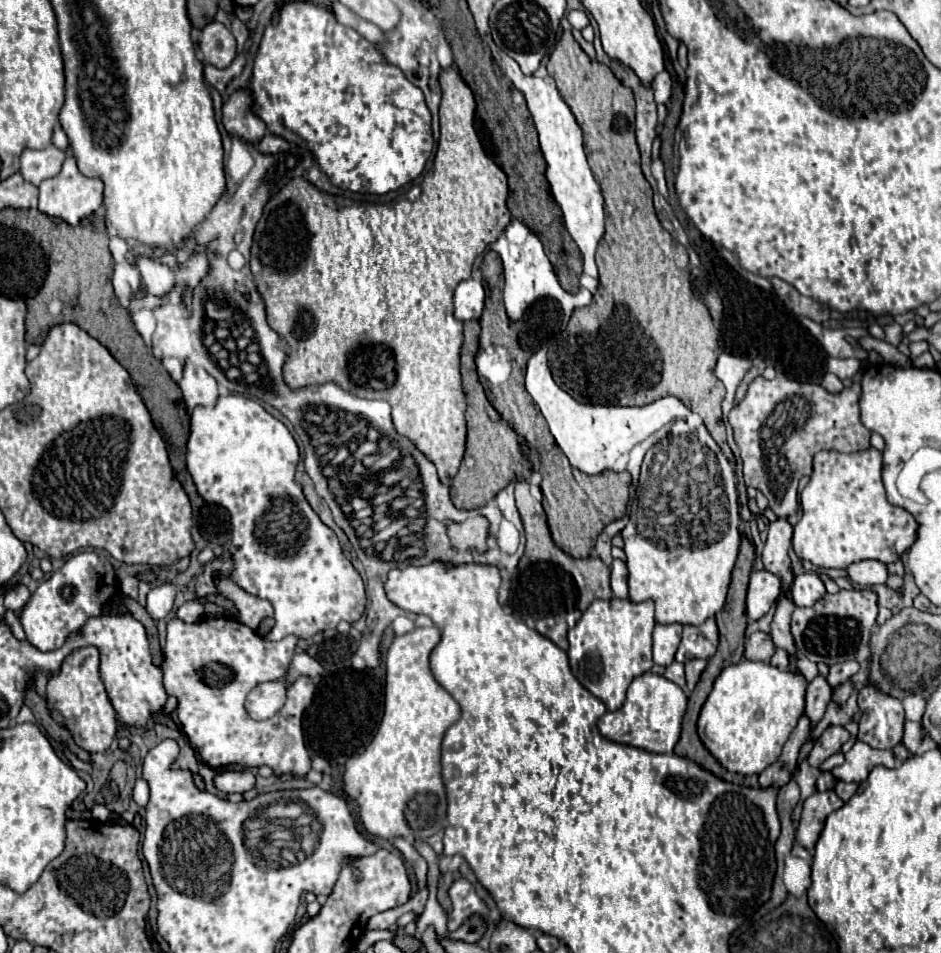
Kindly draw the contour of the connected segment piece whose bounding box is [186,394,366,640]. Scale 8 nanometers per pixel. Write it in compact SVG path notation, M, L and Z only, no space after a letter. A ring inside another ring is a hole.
M240 394L220 396L214 408L198 406L192 412L186 464L198 488L198 494L206 502L220 504L230 514L230 554L234 560L234 570L228 578L244 592L268 600L274 608L276 624L266 638L282 640L288 634L310 638L328 628L336 628L340 620L354 624L362 616L366 604L362 578L352 562L342 554L334 530L330 530L318 518L318 514L306 502L302 486L298 486L298 482L294 480L298 446L290 430L280 420L268 414L252 398Z

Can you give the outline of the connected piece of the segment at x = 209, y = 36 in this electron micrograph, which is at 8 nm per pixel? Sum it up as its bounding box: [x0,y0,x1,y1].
[200,22,236,68]

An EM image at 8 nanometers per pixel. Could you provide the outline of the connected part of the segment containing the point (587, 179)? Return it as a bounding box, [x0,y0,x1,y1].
[490,42,604,292]

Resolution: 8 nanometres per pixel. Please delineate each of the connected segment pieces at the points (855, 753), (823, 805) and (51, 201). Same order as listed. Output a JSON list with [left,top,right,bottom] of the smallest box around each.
[[832,740,896,784],[796,790,842,854],[38,158,102,226]]

